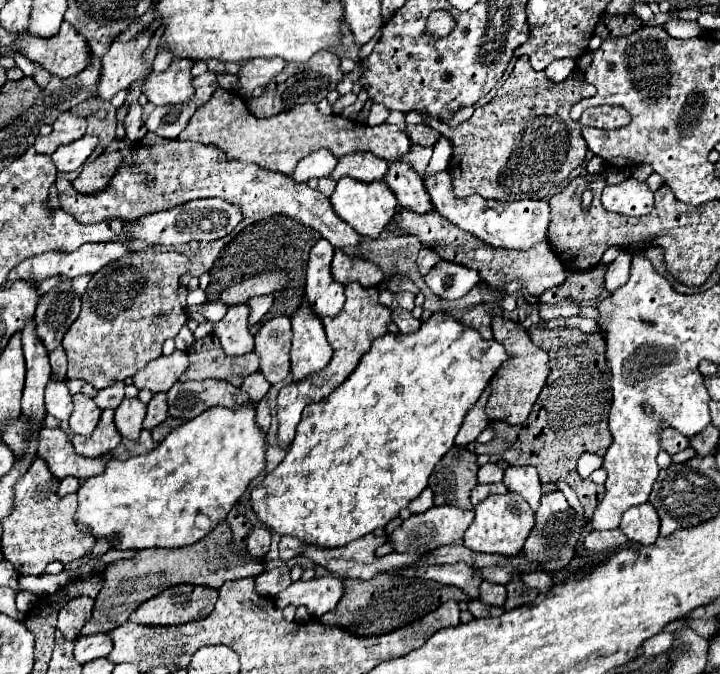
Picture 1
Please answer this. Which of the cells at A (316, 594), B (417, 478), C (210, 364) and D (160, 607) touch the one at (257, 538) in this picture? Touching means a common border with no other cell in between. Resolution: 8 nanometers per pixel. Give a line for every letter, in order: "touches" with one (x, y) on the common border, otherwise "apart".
A: apart
B: touches (266, 526)
C: apart
D: apart

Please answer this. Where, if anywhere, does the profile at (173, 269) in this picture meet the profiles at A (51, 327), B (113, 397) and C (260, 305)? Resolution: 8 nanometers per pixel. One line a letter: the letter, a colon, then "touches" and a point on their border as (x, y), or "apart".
A: touches (72, 323)
B: touches (111, 385)
C: apart

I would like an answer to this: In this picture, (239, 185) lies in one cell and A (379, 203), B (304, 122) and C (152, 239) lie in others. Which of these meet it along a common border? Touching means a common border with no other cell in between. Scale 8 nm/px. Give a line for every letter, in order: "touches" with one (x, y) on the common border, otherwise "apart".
A: touches (343, 219)
B: touches (234, 159)
C: touches (191, 200)

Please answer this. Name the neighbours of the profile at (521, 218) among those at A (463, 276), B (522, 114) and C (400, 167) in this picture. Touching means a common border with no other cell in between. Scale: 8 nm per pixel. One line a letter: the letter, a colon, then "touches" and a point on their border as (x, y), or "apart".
A: apart
B: touches (486, 197)
C: touches (427, 194)

